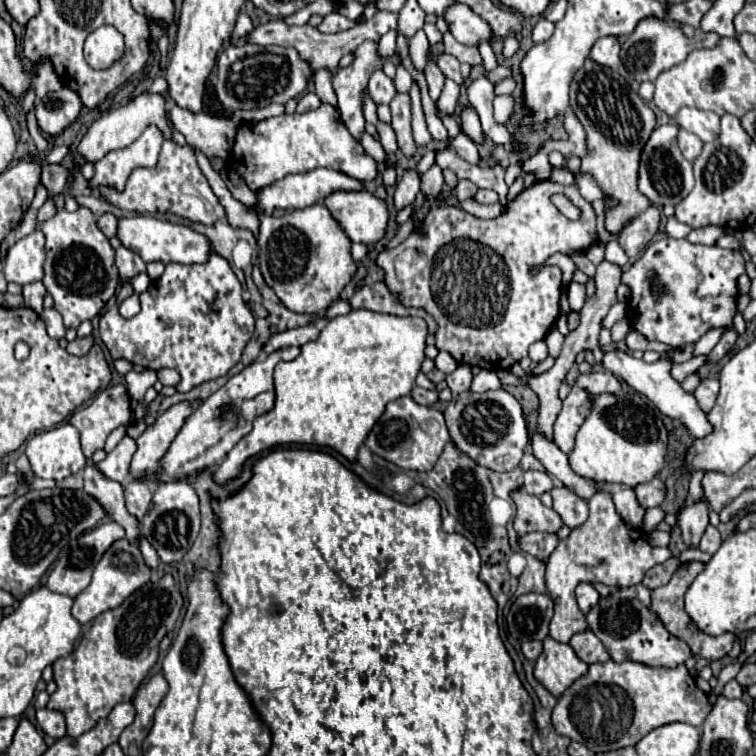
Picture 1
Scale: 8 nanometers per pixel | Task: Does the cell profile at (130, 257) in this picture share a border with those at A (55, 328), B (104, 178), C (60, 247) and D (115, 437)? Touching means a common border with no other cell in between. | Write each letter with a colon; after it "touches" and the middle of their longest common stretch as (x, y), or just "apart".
A: apart
B: apart
C: touches (116, 266)
D: apart

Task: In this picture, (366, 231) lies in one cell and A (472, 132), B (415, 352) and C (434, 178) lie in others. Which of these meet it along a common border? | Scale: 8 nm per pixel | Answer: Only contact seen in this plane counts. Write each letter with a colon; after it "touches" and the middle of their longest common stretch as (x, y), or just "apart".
A: apart
B: apart
C: apart

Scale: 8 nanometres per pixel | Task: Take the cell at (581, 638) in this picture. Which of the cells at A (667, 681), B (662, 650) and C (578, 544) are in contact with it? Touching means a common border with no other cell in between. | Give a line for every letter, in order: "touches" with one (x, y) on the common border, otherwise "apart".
A: touches (599, 662)
B: touches (600, 641)
C: touches (576, 633)

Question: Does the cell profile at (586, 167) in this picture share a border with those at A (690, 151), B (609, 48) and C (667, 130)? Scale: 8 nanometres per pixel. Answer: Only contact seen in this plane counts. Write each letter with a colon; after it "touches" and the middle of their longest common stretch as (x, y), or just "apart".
A: apart
B: touches (601, 64)
C: touches (638, 169)

